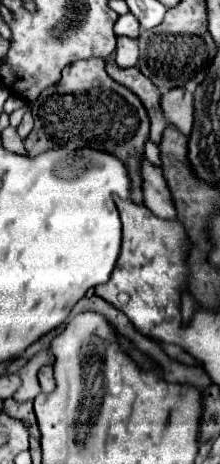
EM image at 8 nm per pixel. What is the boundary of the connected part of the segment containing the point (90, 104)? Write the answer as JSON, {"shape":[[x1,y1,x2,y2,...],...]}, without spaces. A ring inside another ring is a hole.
{"shape":[[101,58,79,60,79,62,73,62,71,66,65,66,63,78,55,86,49,86,47,90,43,90,43,94,31,104,31,108,33,108,35,128,25,138,25,148,31,158,39,156,41,152,51,150,51,148,85,148,87,146,87,148,103,150,107,154,113,154,115,158,119,158,125,164,129,180,131,180,131,200,139,202,139,204,143,202,139,156,143,154,145,140,149,138,149,118,147,118,147,112,145,112,141,100,131,90,123,88,121,84,117,84,115,80,109,78,109,74,105,72,105,62],[97,90,101,90,101,96,95,94]]}

